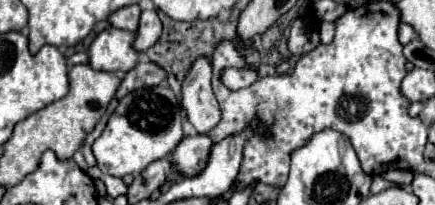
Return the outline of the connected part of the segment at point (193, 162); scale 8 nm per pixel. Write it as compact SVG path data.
M206 134L186 136L172 152L172 170L182 176L196 176L208 162L212 140Z

